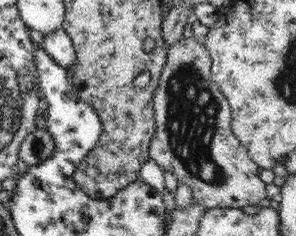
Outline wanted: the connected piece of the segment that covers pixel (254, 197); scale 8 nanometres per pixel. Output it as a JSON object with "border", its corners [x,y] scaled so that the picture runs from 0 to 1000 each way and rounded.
{"border":[[[611,157],[598,182],[561,212],[561,263],[537,318],[534,360],[517,394],[517,576],[500,619],[500,669],[544,720],[581,729],[601,767],[639,788],[649,839],[696,886],[821,881],[865,869],[889,847],[895,780],[882,771],[875,708],[841,669],[777,542],[777,458],[760,411],[720,347],[709,250],[672,165]]]}

